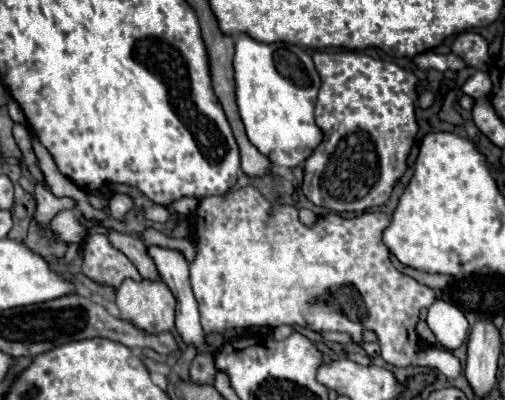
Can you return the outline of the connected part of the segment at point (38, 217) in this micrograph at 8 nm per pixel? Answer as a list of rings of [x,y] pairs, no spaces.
[[[36,182],[34,196],[36,196],[36,202],[38,202],[36,212],[34,212],[34,220],[38,222],[40,228],[46,228],[50,224],[50,220],[58,212],[74,208],[74,200],[72,198],[58,198],[58,196],[50,194],[50,188],[46,186],[46,182]]]

